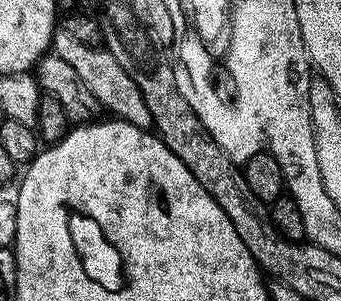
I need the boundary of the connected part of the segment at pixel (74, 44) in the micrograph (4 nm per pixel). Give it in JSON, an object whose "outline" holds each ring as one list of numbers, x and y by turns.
{"outline":[[68,30,60,31,52,36,52,50,59,57,63,57,63,61,67,61,71,69,75,69,75,73,81,78,81,84,97,98,98,104,102,108,106,107,109,110,106,112,112,113,118,119,126,119,136,127,148,128,151,120,147,101,141,96,141,90,131,81,131,77,123,73,119,61,115,61,115,57,110,55,108,50,96,51,95,48,89,47,93,45,74,37]]}

